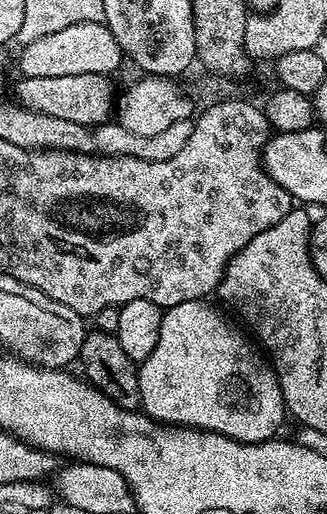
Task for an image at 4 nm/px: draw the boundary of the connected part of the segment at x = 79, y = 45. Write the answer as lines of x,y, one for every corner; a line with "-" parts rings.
78,22
66,30
54,30
46,38
34,38
20,51
20,76
59,78
62,74
102,74
108,76
119,66
122,53
114,34
103,22

